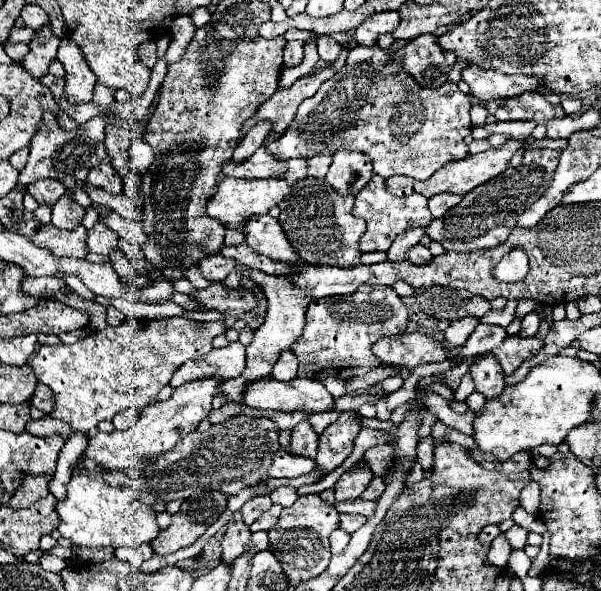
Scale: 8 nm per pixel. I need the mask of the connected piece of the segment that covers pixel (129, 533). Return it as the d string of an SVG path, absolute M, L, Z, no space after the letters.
M86 459L86 471L72 475L68 495L56 505L60 515L60 533L78 547L138 547L150 543L160 533L156 511L140 501L136 483L118 471L104 471L94 461Z

